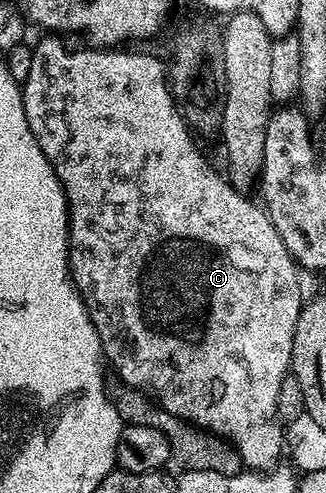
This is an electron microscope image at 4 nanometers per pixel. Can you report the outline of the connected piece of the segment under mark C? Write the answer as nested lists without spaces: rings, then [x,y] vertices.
[[[42,36],[42,37],[46,37],[46,38],[42,38],[42,39],[40,39],[40,40],[39,40],[39,42],[38,42],[38,43],[36,43],[36,44],[35,44],[35,43],[33,43],[33,46],[32,46],[32,49],[33,49],[33,52],[34,52],[34,55],[33,55],[33,56],[32,56],[32,72],[28,72],[28,80],[27,80],[27,81],[26,81],[26,82],[23,82],[23,83],[21,83],[21,88],[22,88],[22,103],[23,103],[23,104],[24,104],[24,116],[25,116],[25,117],[26,117],[26,119],[27,119],[27,120],[28,120],[28,128],[32,128],[32,136],[36,136],[36,144],[40,144],[40,148],[41,148],[41,149],[42,149],[42,151],[43,151],[43,152],[44,152],[44,156],[48,156],[48,160],[49,160],[49,161],[50,161],[50,163],[51,163],[51,164],[52,164],[52,168],[53,168],[53,169],[54,169],[54,171],[55,171],[55,172],[56,172],[56,176],[57,176],[57,177],[58,177],[58,179],[59,179],[59,180],[60,180],[60,184],[61,184],[61,185],[62,185],[62,187],[63,187],[63,188],[64,188],[64,190],[65,190],[65,192],[66,192],[66,204],[67,204],[67,207],[68,207],[68,225],[69,225],[69,227],[70,227],[70,240],[69,240],[69,243],[70,243],[70,256],[69,256],[69,259],[68,259],[68,261],[69,261],[69,263],[70,263],[70,276],[71,276],[71,278],[73,278],[73,280],[74,280],[74,285],[75,285],[75,286],[77,286],[77,287],[78,287],[78,290],[79,290],[79,292],[80,292],[80,293],[81,293],[81,294],[82,294],[82,298],[83,298],[83,299],[84,299],[84,300],[85,300],[85,301],[86,301],[86,307],[88,307],[88,309],[89,309],[89,310],[90,310],[90,318],[91,318],[91,319],[92,319],[92,321],[93,321],[93,322],[94,322],[94,327],[95,327],[95,328],[96,328],[96,332],[97,332],[97,333],[98,333],[98,335],[99,335],[99,336],[100,336],[100,340],[101,340],[101,341],[102,341],[102,353],[103,353],[103,355],[104,355],[104,358],[105,358],[105,361],[106,361],[106,362],[107,362],[107,363],[109,363],[109,365],[110,365],[110,362],[111,362],[111,364],[112,364],[112,365],[114,365],[114,370],[115,370],[115,372],[116,372],[116,373],[118,373],[118,374],[119,374],[119,376],[120,376],[120,377],[122,377],[122,378],[123,378],[123,380],[124,380],[124,381],[126,381],[126,383],[125,383],[125,385],[126,385],[126,386],[127,386],[127,387],[130,387],[130,388],[133,388],[133,389],[136,389],[136,390],[140,390],[140,391],[142,391],[142,393],[143,393],[143,394],[148,394],[148,395],[150,395],[150,397],[151,397],[151,398],[153,398],[153,399],[154,399],[154,401],[155,401],[155,402],[157,402],[157,403],[158,403],[158,405],[160,405],[160,406],[162,406],[162,407],[164,407],[164,409],[165,409],[165,410],[166,410],[166,411],[167,411],[167,412],[168,412],[168,413],[170,413],[170,414],[174,414],[174,415],[176,415],[176,417],[177,417],[177,418],[183,418],[183,420],[185,420],[185,422],[188,422],[188,423],[190,423],[190,425],[191,425],[191,426],[198,426],[198,427],[200,427],[200,429],[201,429],[201,430],[209,430],[209,431],[210,431],[210,433],[212,433],[212,434],[216,434],[216,435],[218,435],[218,437],[219,437],[219,438],[224,438],[224,439],[226,439],[226,441],[227,441],[227,442],[229,442],[229,443],[230,443],[230,445],[231,445],[231,446],[233,446],[233,447],[234,447],[234,449],[235,449],[235,450],[237,450],[237,451],[238,451],[238,456],[239,456],[239,458],[241,458],[241,459],[242,459],[242,464],[243,464],[243,467],[246,467],[246,468],[249,468],[249,469],[250,469],[250,470],[251,470],[251,471],[254,471],[254,472],[269,472],[269,471],[271,471],[271,470],[273,470],[273,469],[275,469],[275,467],[277,467],[277,466],[278,466],[278,465],[279,465],[279,463],[281,463],[281,462],[278,462],[278,461],[280,461],[280,460],[281,460],[281,458],[282,458],[282,454],[283,454],[283,458],[284,458],[284,430],[283,430],[283,427],[282,427],[282,426],[281,426],[281,425],[279,425],[279,422],[280,422],[280,419],[279,419],[279,416],[278,416],[278,414],[277,414],[277,396],[278,396],[278,395],[279,395],[279,391],[280,391],[280,384],[281,384],[281,381],[282,381],[282,380],[284,380],[284,378],[285,378],[285,377],[286,377],[286,376],[287,376],[287,375],[289,375],[289,374],[290,374],[290,373],[291,373],[291,369],[290,369],[290,357],[291,357],[291,356],[292,356],[292,336],[293,336],[293,335],[294,335],[294,333],[295,333],[295,332],[296,332],[296,320],[297,320],[297,319],[298,319],[298,317],[299,317],[299,316],[300,316],[300,312],[301,312],[301,311],[302,311],[302,307],[303,307],[303,305],[304,305],[304,297],[303,297],[303,298],[302,298],[302,286],[301,286],[301,284],[300,284],[300,283],[298,283],[298,274],[299,274],[299,275],[300,275],[300,270],[299,270],[299,267],[298,267],[298,266],[297,266],[297,265],[296,265],[296,263],[295,263],[295,260],[294,260],[294,257],[292,257],[292,256],[291,256],[291,254],[290,254],[290,253],[289,253],[289,252],[288,252],[288,248],[287,248],[287,247],[286,247],[286,245],[285,245],[285,244],[284,244],[284,240],[280,240],[280,232],[276,232],[276,228],[275,228],[275,227],[274,227],[274,225],[273,225],[273,224],[272,224],[272,220],[271,220],[271,219],[270,219],[270,217],[269,217],[269,216],[267,216],[267,215],[266,215],[266,211],[265,211],[265,209],[263,209],[263,207],[262,207],[262,206],[261,206],[261,205],[259,205],[259,203],[258,203],[258,202],[257,202],[257,201],[254,201],[254,202],[255,202],[255,203],[254,203],[254,202],[249,202],[249,201],[250,201],[250,200],[251,200],[251,199],[250,199],[250,198],[249,198],[249,197],[247,197],[247,195],[245,195],[245,194],[241,194],[241,193],[240,193],[240,191],[239,191],[239,190],[237,190],[237,189],[236,189],[236,188],[235,188],[235,187],[234,187],[234,186],[233,186],[233,185],[232,185],[232,183],[230,183],[230,182],[229,182],[229,180],[227,180],[227,179],[226,179],[226,178],[225,178],[225,177],[223,177],[223,175],[222,175],[222,174],[221,174],[221,173],[219,173],[219,174],[220,174],[220,175],[218,175],[218,174],[217,174],[217,172],[216,172],[216,171],[214,171],[214,170],[213,170],[213,168],[212,168],[212,167],[210,167],[210,166],[209,166],[209,164],[208,164],[208,163],[206,163],[206,158],[205,158],[205,156],[204,156],[204,155],[202,155],[202,154],[201,154],[201,152],[200,152],[200,151],[198,151],[198,146],[197,146],[197,144],[196,144],[196,143],[194,143],[194,138],[195,138],[195,135],[194,135],[194,134],[193,134],[193,133],[192,133],[192,130],[191,130],[191,127],[190,127],[190,126],[189,126],[189,125],[187,125],[187,123],[186,123],[186,122],[185,122],[185,121],[184,121],[184,119],[183,119],[183,116],[182,116],[182,111],[181,111],[181,109],[180,109],[180,107],[179,107],[179,105],[178,105],[178,103],[177,103],[177,101],[176,101],[176,99],[175,99],[175,97],[174,97],[174,93],[173,93],[173,92],[171,92],[171,91],[170,91],[170,84],[169,84],[169,81],[168,81],[168,66],[167,66],[167,63],[166,63],[166,62],[165,62],[165,61],[163,61],[163,59],[162,59],[162,62],[161,62],[161,60],[160,60],[160,59],[158,59],[158,58],[157,58],[157,56],[156,56],[156,55],[154,55],[154,54],[137,54],[137,52],[136,52],[136,51],[134,51],[134,50],[126,50],[126,49],[130,49],[130,48],[89,48],[89,49],[90,49],[90,50],[69,50],[69,48],[68,48],[68,47],[66,47],[66,46],[65,46],[65,44],[64,44],[64,43],[62,43],[62,42],[61,42],[61,40],[60,40],[60,39],[58,39],[58,38],[61,38],[61,37],[58,37],[58,36]]]

